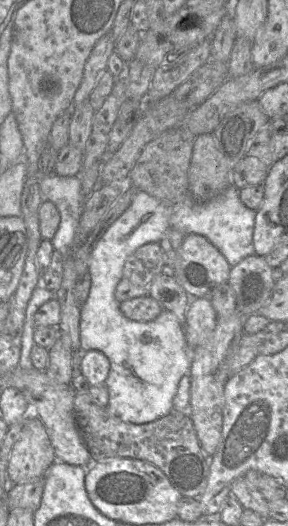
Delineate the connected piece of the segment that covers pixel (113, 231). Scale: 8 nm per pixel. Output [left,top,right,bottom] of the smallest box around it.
[80,185,257,424]

